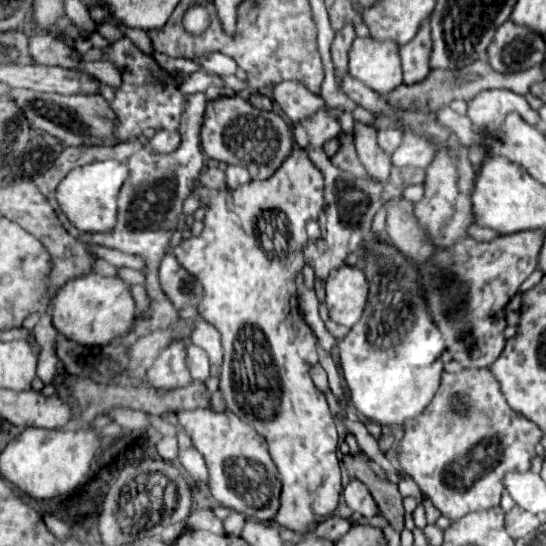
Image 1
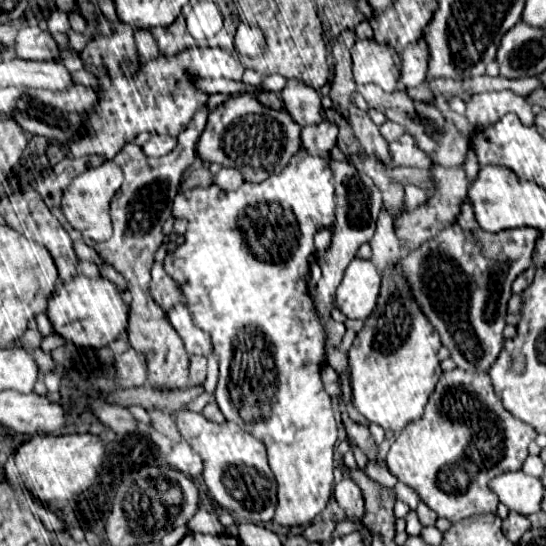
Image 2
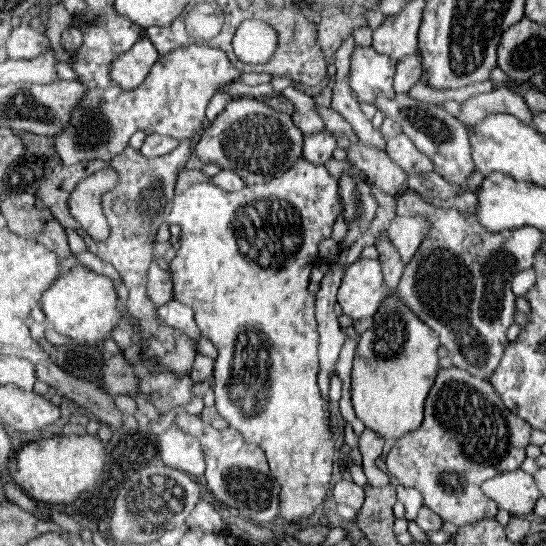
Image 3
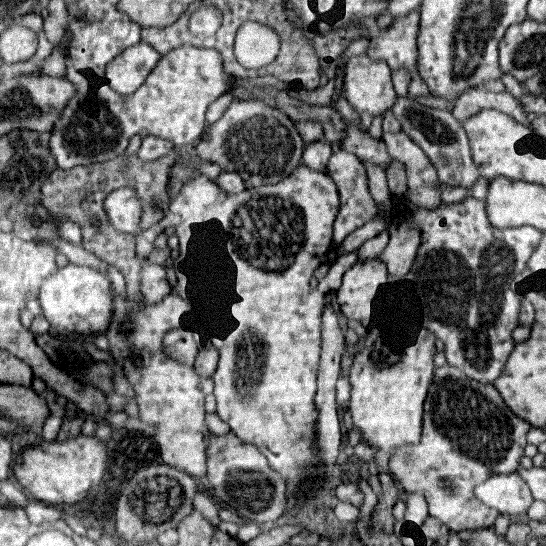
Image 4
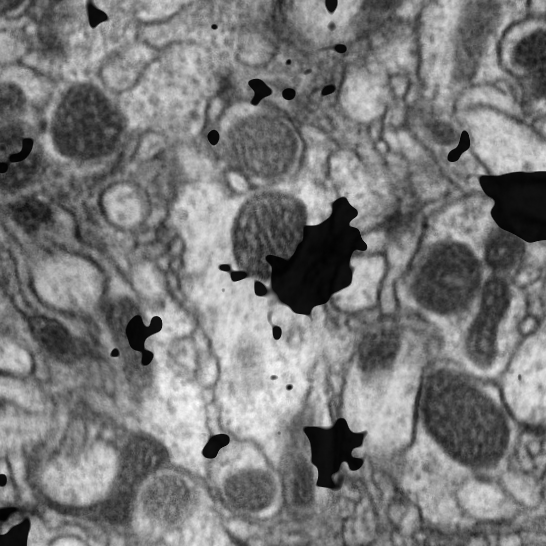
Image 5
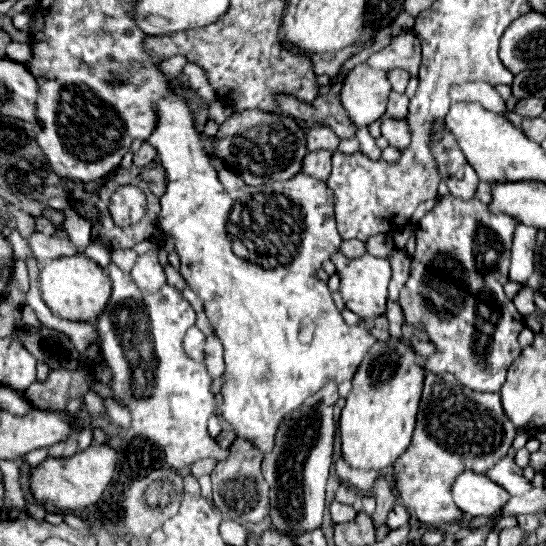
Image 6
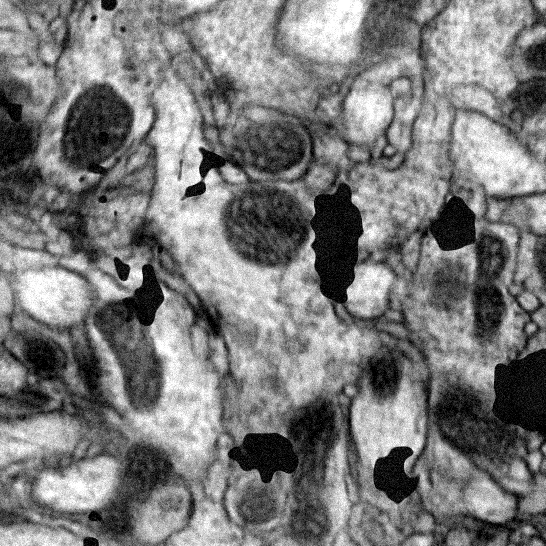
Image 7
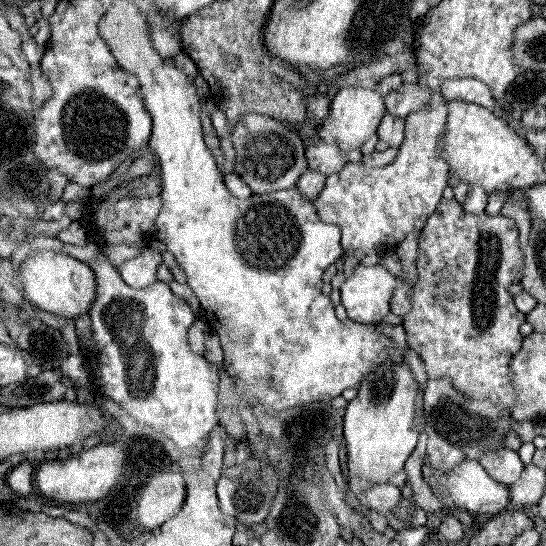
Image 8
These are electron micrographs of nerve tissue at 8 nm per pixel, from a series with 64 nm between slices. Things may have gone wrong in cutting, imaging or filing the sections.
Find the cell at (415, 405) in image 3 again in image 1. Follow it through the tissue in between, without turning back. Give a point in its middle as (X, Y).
(391, 365)

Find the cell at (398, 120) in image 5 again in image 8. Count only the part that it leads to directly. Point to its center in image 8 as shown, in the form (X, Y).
(410, 98)

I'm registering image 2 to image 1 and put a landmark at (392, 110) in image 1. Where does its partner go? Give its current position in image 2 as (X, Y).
(395, 106)

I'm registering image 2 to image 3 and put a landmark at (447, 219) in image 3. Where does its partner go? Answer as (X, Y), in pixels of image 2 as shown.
(447, 219)

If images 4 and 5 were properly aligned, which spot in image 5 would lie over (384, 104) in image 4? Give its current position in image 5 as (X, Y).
(384, 105)

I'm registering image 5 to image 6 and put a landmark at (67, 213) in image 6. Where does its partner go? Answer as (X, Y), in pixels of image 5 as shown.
(53, 206)

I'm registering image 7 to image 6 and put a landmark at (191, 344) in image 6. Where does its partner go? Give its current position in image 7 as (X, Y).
(191, 343)

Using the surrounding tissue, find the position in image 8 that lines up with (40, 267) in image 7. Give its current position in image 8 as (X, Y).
(52, 256)

